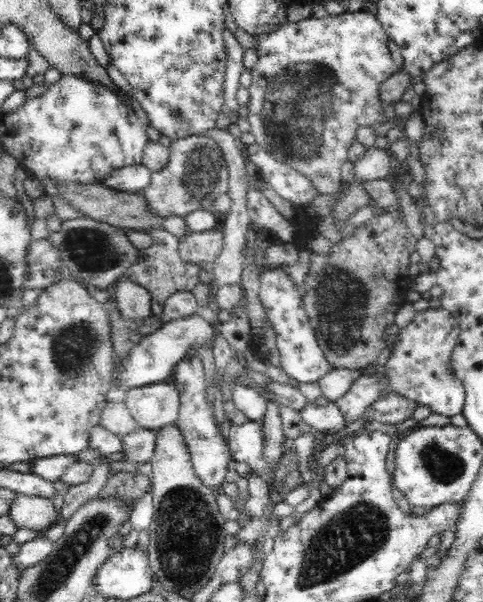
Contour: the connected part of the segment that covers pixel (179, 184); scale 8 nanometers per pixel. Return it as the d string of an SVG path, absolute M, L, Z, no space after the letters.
M206 134L172 141L167 165L152 172L150 184L140 193L154 218L186 217L190 212L214 211L213 201L229 191L229 172L217 141Z

